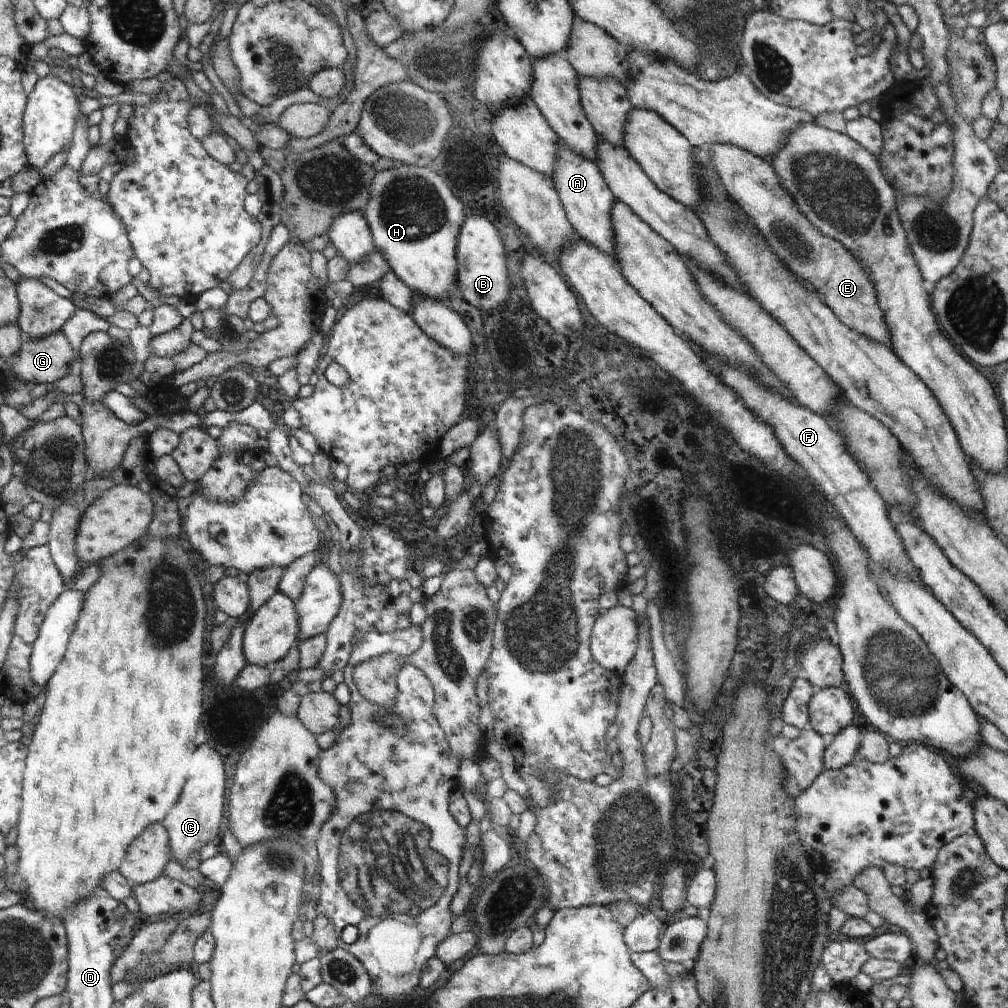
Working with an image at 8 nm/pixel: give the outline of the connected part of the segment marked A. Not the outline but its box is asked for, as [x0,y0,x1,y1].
[552,139,616,260]

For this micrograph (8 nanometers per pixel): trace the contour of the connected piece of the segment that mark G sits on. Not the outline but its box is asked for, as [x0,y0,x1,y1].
[5,332,82,386]

